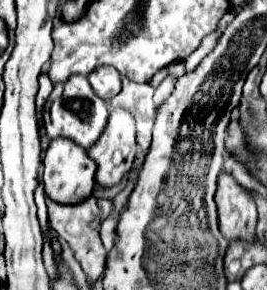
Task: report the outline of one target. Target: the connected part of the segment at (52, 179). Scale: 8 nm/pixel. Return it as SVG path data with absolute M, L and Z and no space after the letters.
M52 140L50 142L46 156L44 156L44 186L46 186L46 194L54 202L80 204L88 196L92 196L92 190L96 184L94 172L96 172L96 164L94 164L94 160L90 160L90 156L86 152L82 152L82 148L78 148L76 144L70 144L70 140Z

